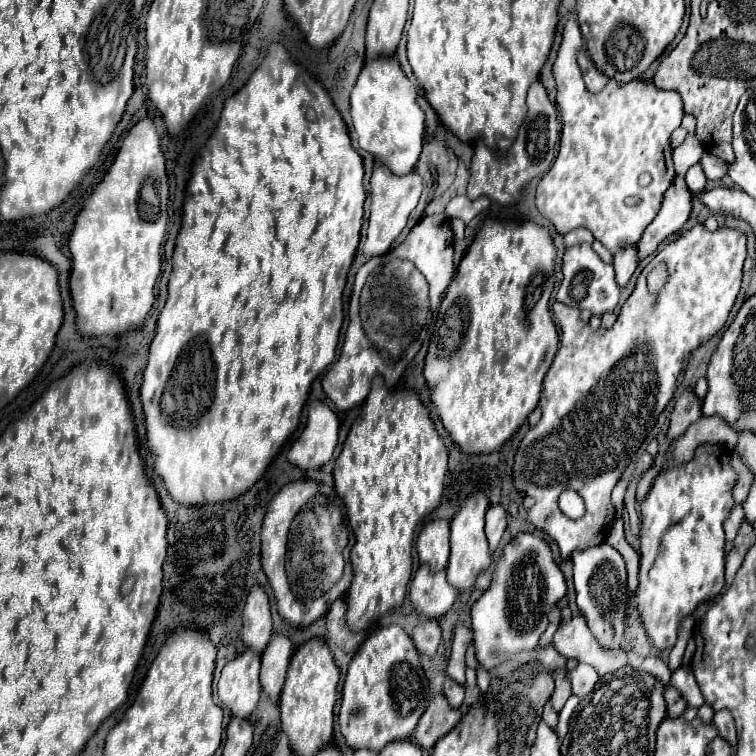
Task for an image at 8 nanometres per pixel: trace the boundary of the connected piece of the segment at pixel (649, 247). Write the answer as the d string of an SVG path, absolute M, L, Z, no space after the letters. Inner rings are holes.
M675 177L671 187L665 193L661 211L653 219L653 223L645 229L641 241L637 243L639 259L655 253L657 247L673 233L677 233L691 213L691 191L687 189L683 177Z

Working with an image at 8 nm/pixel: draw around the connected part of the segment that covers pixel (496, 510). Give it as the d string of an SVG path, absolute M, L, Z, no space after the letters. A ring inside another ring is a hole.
M491 505L485 515L485 533L487 533L491 551L499 545L505 533L505 527L507 527L507 511L501 505Z

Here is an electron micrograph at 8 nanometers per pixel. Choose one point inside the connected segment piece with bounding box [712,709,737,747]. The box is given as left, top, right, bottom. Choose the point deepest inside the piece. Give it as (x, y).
(722, 720)

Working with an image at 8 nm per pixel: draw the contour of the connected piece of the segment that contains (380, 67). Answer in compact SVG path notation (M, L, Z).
M393 55L365 61L351 91L351 117L359 147L385 163L395 175L409 173L421 153L425 135L425 113L417 105L419 87L407 79Z

